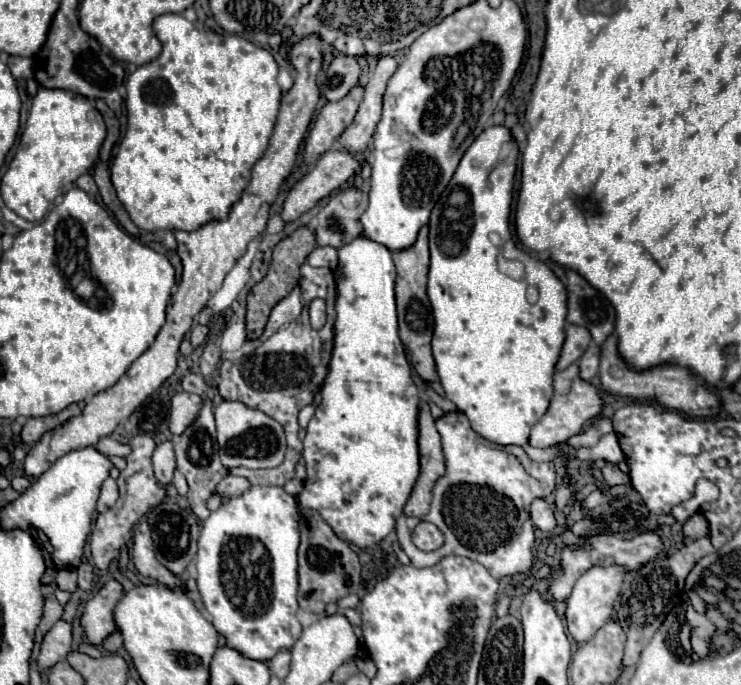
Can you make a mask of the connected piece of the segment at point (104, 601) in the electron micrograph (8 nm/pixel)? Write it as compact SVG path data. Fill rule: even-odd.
M108 580L96 592L96 596L86 602L80 624L82 624L82 628L86 632L86 640L90 644L100 646L108 634L116 632L112 610L122 596L124 596L122 586L116 580Z

